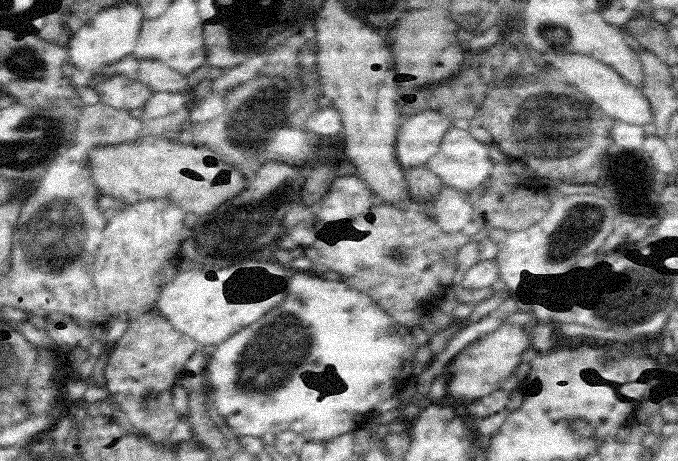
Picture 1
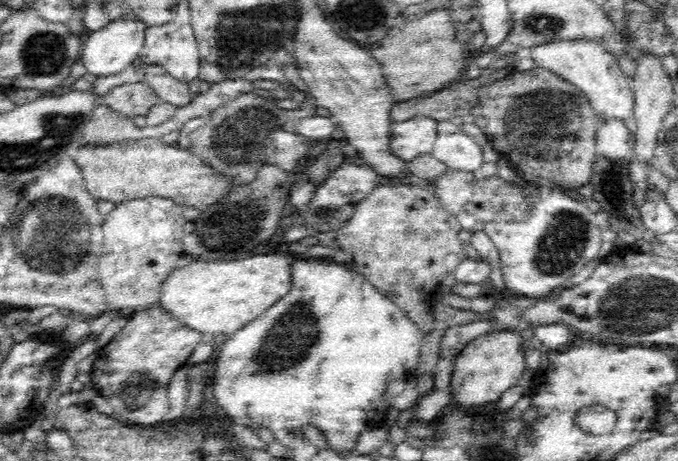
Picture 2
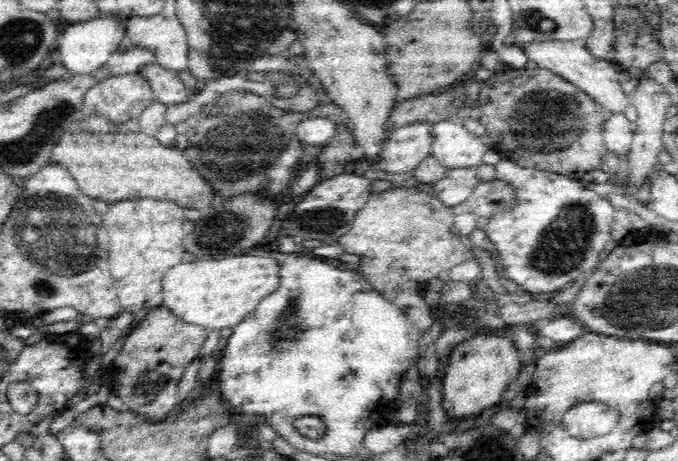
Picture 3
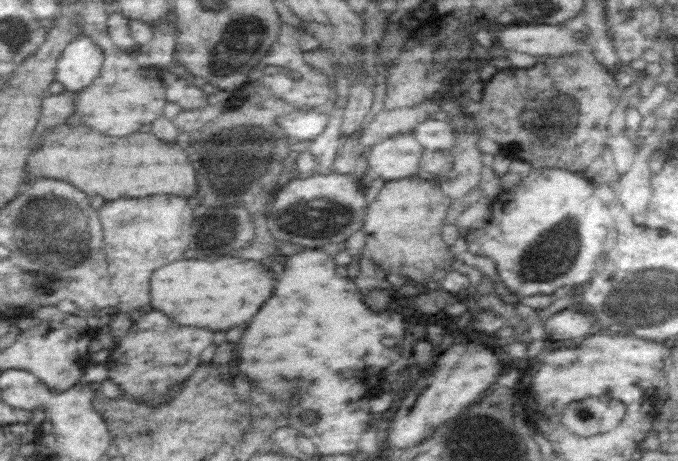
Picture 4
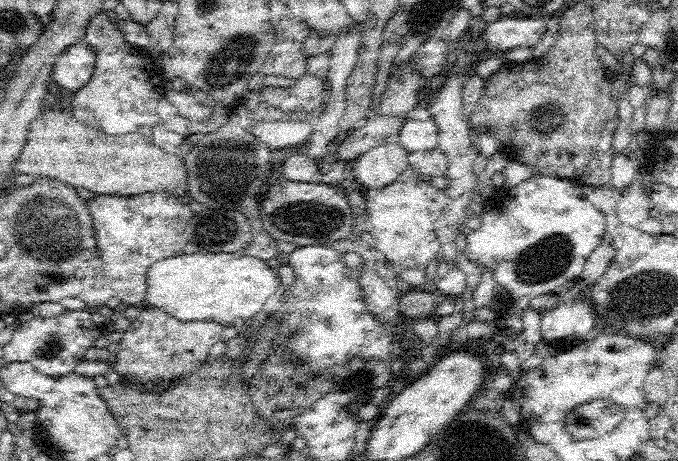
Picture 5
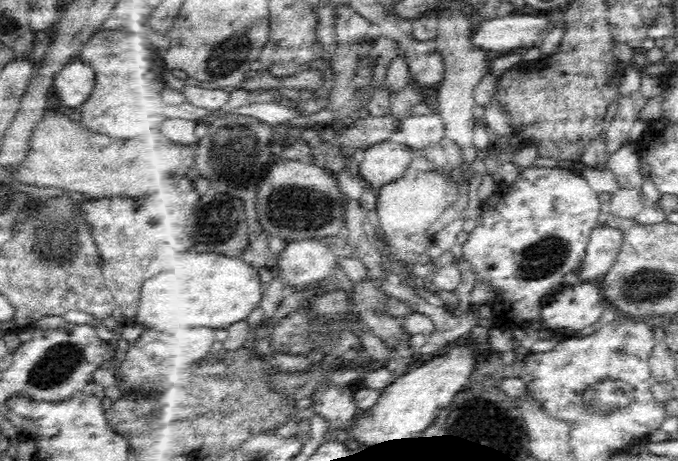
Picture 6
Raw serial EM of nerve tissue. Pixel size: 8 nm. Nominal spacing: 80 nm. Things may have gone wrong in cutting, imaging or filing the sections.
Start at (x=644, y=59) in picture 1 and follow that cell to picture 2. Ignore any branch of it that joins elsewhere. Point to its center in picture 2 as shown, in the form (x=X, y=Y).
(x=653, y=95)

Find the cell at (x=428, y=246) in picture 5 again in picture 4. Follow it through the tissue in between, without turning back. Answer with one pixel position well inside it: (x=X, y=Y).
(x=403, y=228)

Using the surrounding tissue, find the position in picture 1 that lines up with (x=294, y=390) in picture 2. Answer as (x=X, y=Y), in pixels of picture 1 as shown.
(x=286, y=395)

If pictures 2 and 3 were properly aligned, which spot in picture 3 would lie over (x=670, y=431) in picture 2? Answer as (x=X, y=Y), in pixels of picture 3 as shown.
(x=662, y=433)

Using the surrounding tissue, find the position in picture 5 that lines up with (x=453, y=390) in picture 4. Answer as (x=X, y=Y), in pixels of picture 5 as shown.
(x=447, y=397)

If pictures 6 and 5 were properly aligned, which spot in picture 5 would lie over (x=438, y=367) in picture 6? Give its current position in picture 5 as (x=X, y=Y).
(x=432, y=384)

